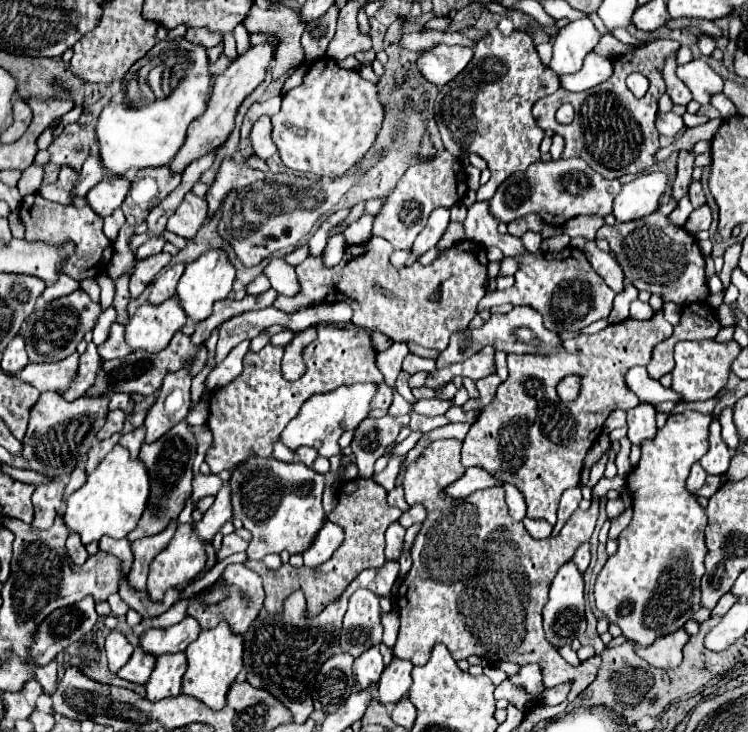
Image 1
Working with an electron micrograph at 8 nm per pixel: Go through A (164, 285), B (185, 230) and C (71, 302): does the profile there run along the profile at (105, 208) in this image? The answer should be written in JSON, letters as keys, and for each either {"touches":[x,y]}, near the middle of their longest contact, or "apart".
{"A":"apart","B":"apart","C":"apart"}

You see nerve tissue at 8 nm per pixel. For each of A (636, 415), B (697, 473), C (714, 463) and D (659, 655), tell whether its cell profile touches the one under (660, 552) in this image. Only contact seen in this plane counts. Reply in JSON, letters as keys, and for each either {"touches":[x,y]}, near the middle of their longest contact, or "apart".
{"A":{"touches":[650,439]},"B":{"touches":[687,477]},"C":{"touches":[707,440]},"D":{"touches":[658,638]}}

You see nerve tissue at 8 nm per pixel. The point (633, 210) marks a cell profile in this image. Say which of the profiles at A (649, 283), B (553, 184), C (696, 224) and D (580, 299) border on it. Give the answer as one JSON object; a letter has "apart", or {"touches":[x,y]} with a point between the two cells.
{"A":{"touches":[636,219]},"B":{"touches":[614,198]},"C":"apart","D":"apart"}

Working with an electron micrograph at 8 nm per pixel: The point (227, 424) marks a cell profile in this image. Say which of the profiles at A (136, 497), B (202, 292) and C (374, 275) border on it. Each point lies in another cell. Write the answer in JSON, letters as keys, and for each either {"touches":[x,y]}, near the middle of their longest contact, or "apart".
{"A":"apart","B":"apart","C":{"touches":[362,327]}}

